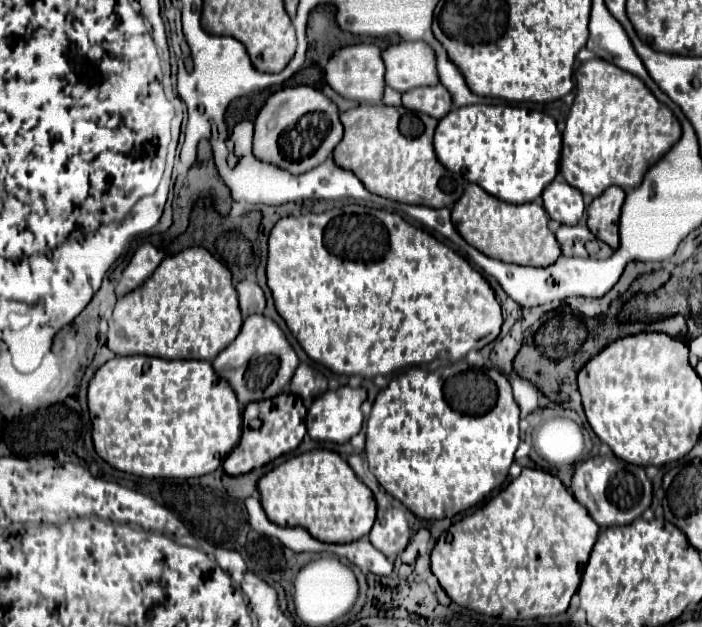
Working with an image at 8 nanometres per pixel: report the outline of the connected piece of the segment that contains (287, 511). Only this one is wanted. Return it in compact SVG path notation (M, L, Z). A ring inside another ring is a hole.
M309 450L297 454L257 482L267 518L279 526L301 526L319 542L351 542L369 534L375 522L375 498L357 480L349 464L331 450Z

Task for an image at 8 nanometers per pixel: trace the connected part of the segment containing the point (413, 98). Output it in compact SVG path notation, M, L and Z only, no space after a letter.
M435 84L431 88L415 88L403 94L403 106L409 110L425 112L437 120L441 120L453 106L451 94L443 84Z

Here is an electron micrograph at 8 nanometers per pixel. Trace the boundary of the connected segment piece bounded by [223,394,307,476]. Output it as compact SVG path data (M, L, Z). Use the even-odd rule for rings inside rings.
M279 394L271 400L261 400L261 402L251 402L245 406L243 410L243 434L241 434L241 440L239 444L235 446L235 450L227 456L227 460L223 462L223 470L229 474L229 476L241 476L241 474L247 474L255 468L261 468L265 464L269 464L271 460L287 454L287 452L293 452L303 436L305 436L305 406L299 398L291 396L291 394ZM249 420L261 420L261 426L259 428L251 428L249 426Z

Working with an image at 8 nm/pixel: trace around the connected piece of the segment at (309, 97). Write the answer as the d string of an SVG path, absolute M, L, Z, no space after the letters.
M289 86L269 96L255 118L253 152L267 164L275 164L291 174L303 174L325 162L343 136L337 106L317 88Z

